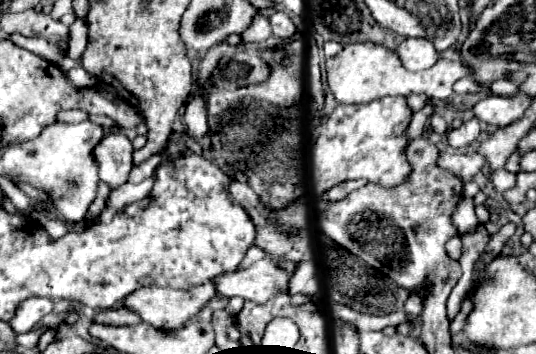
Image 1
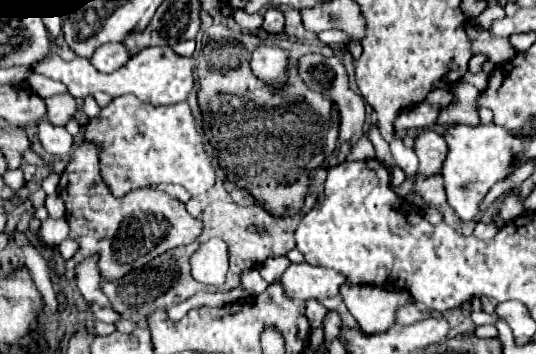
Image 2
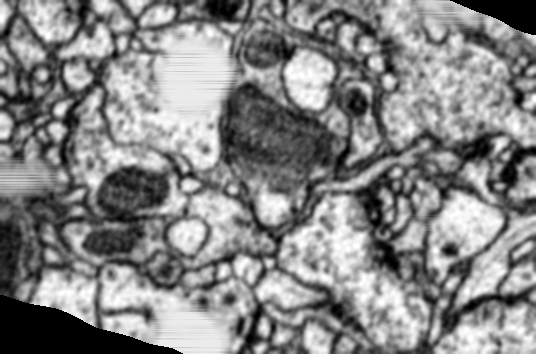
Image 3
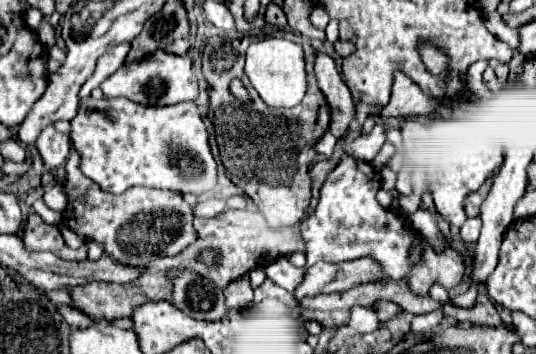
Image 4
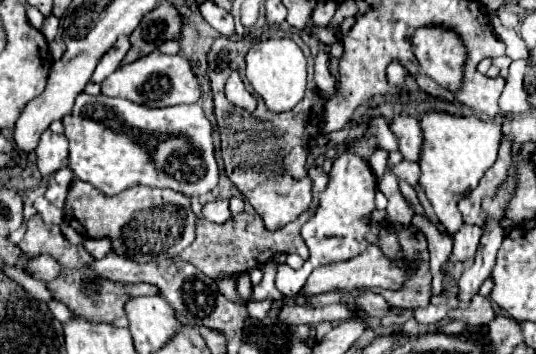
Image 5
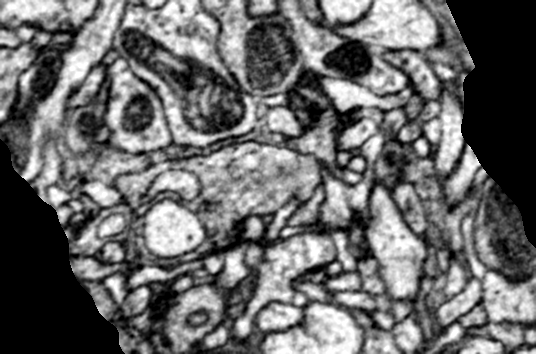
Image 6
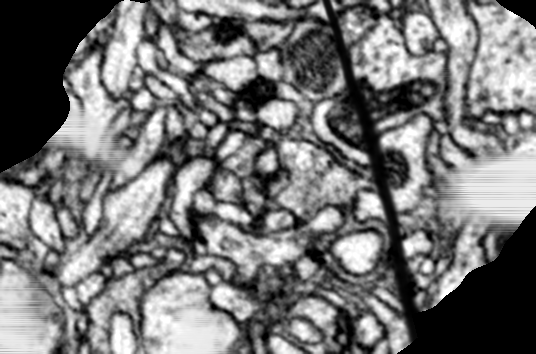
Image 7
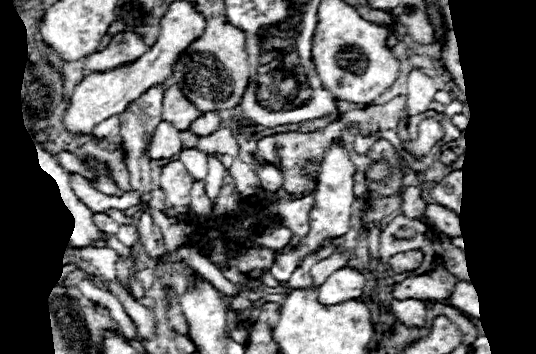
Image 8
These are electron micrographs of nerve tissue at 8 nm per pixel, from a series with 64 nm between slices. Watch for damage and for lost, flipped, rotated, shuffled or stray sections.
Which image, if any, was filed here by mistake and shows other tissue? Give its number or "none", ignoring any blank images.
none

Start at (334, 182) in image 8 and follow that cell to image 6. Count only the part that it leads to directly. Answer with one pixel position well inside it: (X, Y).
(277, 266)

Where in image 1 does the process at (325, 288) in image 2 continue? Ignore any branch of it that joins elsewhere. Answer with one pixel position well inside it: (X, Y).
(258, 284)

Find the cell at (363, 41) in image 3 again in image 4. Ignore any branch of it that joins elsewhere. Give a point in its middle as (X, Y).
(320, 17)

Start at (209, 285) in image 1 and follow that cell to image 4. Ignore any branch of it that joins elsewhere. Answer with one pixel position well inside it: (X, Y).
(363, 320)

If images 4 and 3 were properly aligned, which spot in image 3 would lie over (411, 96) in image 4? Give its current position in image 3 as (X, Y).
(430, 147)

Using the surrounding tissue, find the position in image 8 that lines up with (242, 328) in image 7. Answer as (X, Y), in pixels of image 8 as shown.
(363, 304)

